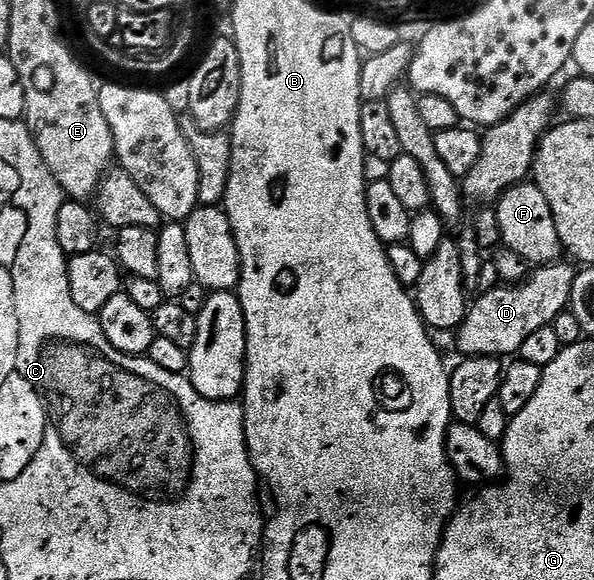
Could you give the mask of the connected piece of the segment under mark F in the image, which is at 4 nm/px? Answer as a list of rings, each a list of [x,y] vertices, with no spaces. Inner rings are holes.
[[[524,181],[510,187],[497,200],[500,237],[502,246],[508,247],[519,259],[524,259],[530,265],[546,265],[560,262],[565,248],[559,239],[555,218],[551,212],[545,193],[534,181]]]

